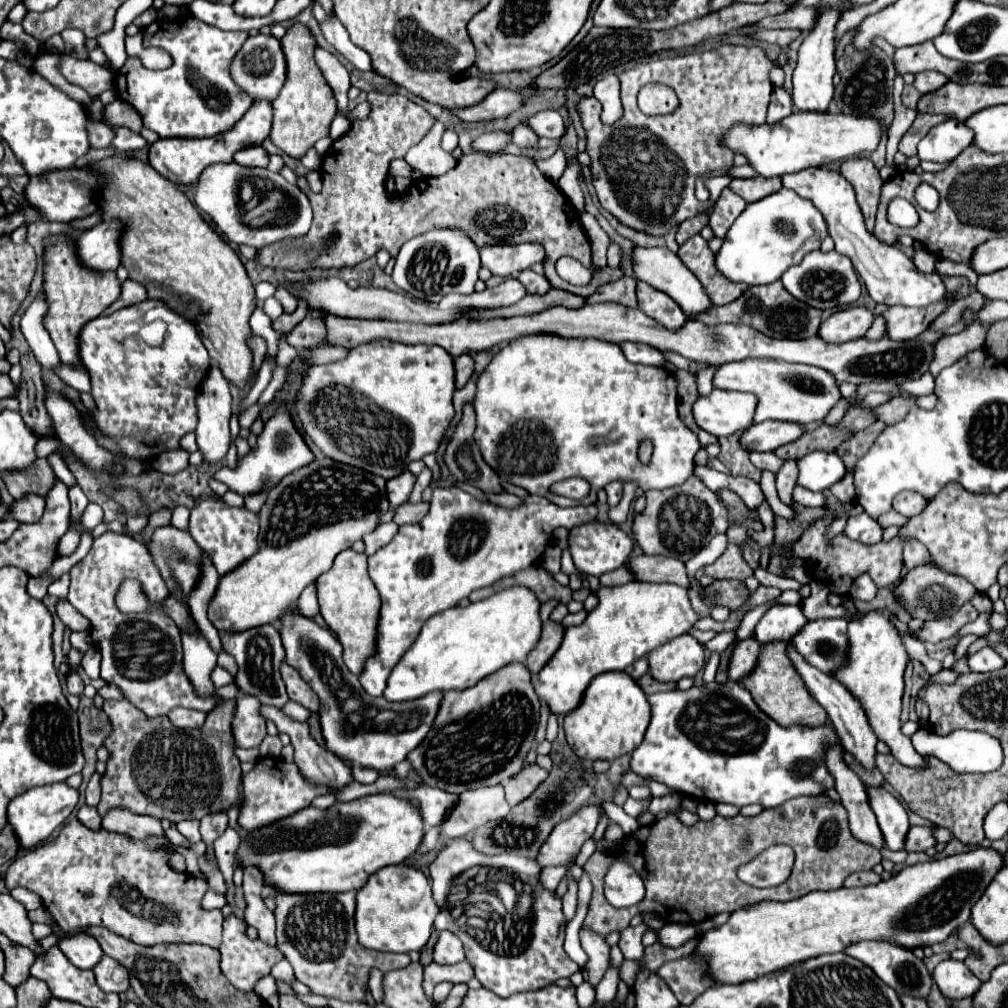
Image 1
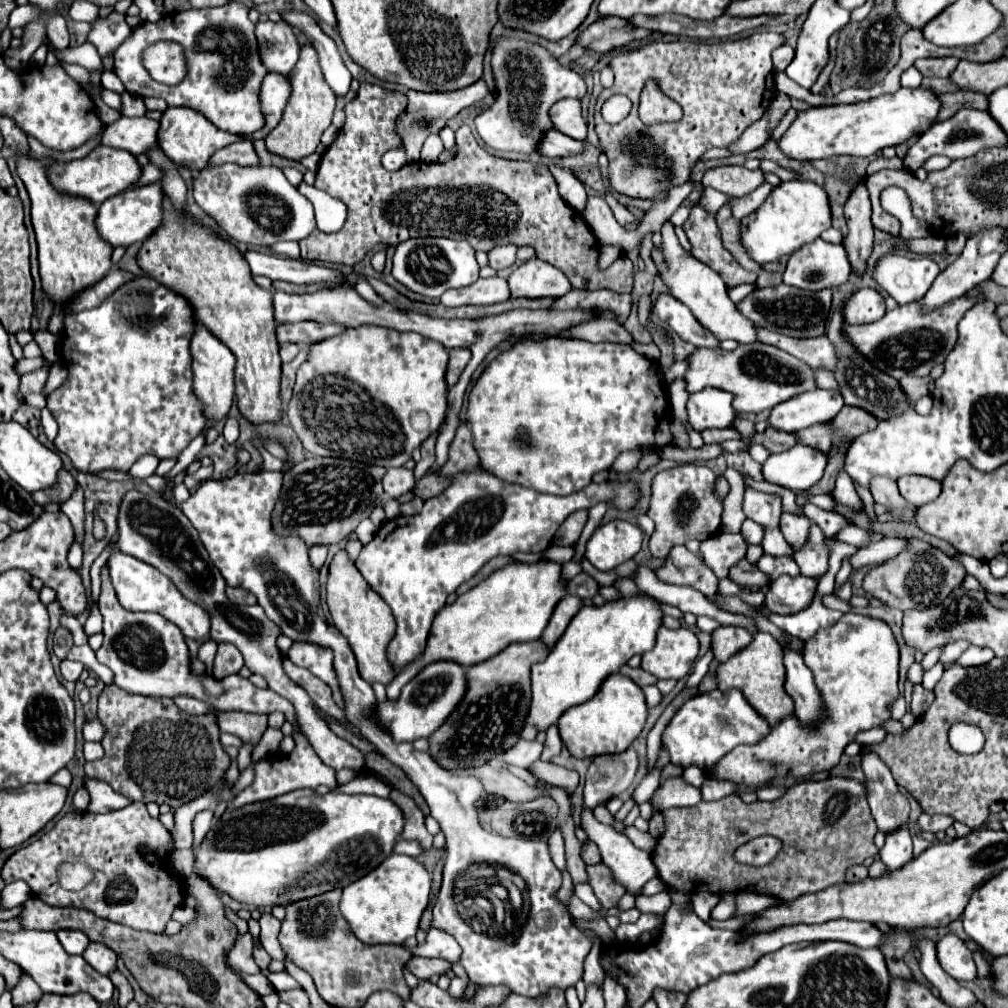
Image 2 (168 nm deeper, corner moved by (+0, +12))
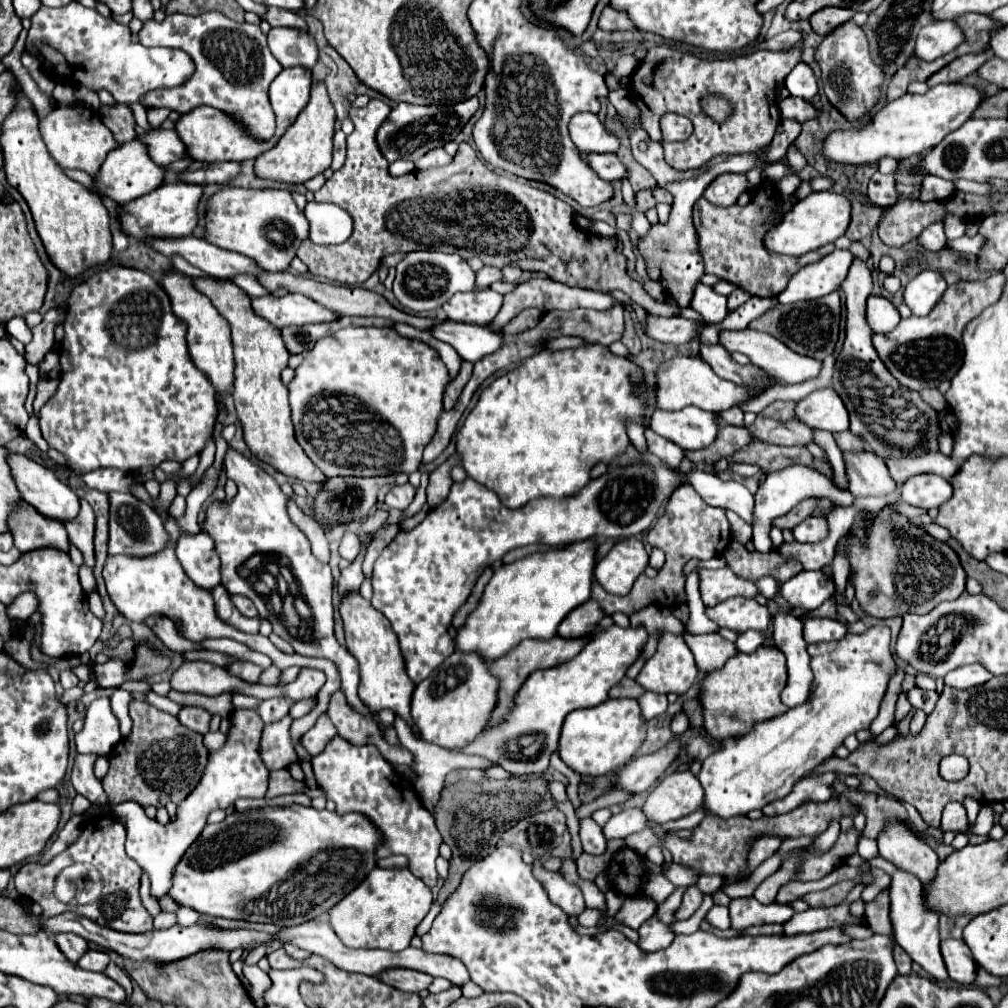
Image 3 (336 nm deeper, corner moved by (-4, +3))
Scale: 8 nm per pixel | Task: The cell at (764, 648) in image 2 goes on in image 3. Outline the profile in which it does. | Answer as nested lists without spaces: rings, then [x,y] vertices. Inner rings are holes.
[[[761,645],[753,653],[741,653],[731,657],[719,671],[713,671],[705,677],[701,685],[701,705],[705,717],[705,731],[717,735],[717,739],[745,735],[753,729],[755,723],[769,721],[777,715],[789,711],[781,703],[781,691],[787,683],[785,655],[777,647]]]

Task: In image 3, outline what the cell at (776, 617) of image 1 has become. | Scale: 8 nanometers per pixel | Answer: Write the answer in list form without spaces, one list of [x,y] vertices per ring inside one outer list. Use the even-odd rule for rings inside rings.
[[[801,571],[781,585],[781,597],[791,605],[805,611],[817,609],[825,599],[833,597],[835,585],[821,571]]]

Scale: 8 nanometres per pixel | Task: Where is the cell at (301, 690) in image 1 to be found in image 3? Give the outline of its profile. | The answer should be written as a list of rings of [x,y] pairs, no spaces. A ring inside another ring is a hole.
[[[335,691],[331,695],[327,715],[333,721],[337,733],[349,739],[353,745],[365,745],[365,743],[375,745],[375,739],[379,737],[377,727],[373,727],[373,723],[365,723],[365,719],[355,715],[355,711],[345,703],[341,691]]]

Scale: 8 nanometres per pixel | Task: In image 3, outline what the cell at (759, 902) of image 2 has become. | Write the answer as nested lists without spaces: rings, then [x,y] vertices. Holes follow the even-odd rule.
[[[856,885],[847,896],[847,899],[839,905],[824,908],[809,908],[803,913],[795,913],[783,927],[785,933],[805,933],[805,931],[817,931],[821,929],[845,925],[852,920],[850,905],[860,899],[864,885]]]

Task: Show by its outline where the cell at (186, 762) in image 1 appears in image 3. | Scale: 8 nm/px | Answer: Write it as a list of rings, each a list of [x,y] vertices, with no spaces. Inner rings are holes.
[[[131,703],[129,715],[133,729],[129,737],[121,739],[109,753],[109,773],[103,777],[103,787],[113,805],[123,801],[135,801],[139,805],[165,807],[171,799],[179,805],[201,781],[201,775],[209,761],[209,749],[203,743],[203,735],[187,729],[171,713],[159,711],[147,703]]]

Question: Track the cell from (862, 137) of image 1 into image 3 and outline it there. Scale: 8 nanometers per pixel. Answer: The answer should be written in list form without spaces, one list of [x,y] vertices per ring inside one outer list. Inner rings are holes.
[[[947,83],[929,89],[925,95],[905,93],[903,97],[887,103],[881,111],[873,115],[873,119],[861,129],[837,129],[829,133],[823,141],[821,155],[835,163],[879,163],[883,157],[891,159],[907,159],[911,155],[919,155],[927,149],[933,149],[941,139],[959,129],[975,111],[977,103],[983,99],[979,91],[969,85]]]

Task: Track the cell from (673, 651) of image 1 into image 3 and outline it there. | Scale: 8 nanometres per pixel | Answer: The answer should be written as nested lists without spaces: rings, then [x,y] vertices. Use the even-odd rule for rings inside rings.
[[[663,633],[653,657],[637,675],[637,683],[655,693],[685,693],[697,679],[697,665],[683,635]]]

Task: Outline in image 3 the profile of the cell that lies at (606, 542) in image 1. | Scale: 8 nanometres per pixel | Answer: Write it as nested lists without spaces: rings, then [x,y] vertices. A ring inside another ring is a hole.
[[[635,537],[617,541],[611,551],[597,563],[595,577],[605,591],[613,595],[627,595],[635,579],[649,563],[643,543]]]

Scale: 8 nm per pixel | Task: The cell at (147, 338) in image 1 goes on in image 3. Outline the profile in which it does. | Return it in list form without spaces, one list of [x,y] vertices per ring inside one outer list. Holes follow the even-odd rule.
[[[115,265],[115,267],[109,267],[109,269],[89,277],[85,283],[73,287],[73,293],[71,293],[67,305],[69,305],[69,315],[65,321],[65,339],[63,339],[61,351],[59,351],[61,383],[59,383],[57,393],[39,411],[43,439],[49,443],[49,447],[57,449],[59,453],[63,453],[67,457],[67,467],[75,475],[85,475],[85,473],[105,469],[105,467],[115,467],[125,473],[135,473],[145,465],[159,467],[163,461],[169,461],[169,459],[183,463],[185,459],[199,455],[205,449],[205,445],[213,439],[213,431],[215,431],[215,423],[217,423],[215,393],[213,393],[213,385],[209,383],[209,379],[205,379],[205,375],[193,365],[193,361],[187,353],[187,341],[185,341],[187,325],[185,325],[185,321],[175,317],[175,313],[171,311],[171,301],[169,301],[169,295],[165,293],[165,289],[155,279],[151,279],[147,273],[143,273],[139,269]]]

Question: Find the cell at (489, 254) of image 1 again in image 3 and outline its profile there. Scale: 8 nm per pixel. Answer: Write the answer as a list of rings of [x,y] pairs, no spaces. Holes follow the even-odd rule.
[[[483,267],[481,271],[477,271],[477,285],[481,289],[489,287],[495,281],[503,281],[503,271],[497,267]]]

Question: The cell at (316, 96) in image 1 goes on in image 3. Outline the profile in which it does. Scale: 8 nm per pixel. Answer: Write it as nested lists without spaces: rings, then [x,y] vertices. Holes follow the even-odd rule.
[[[323,81],[311,85],[311,97],[305,109],[297,115],[295,123],[285,131],[277,145],[255,159],[257,177],[281,183],[303,183],[317,173],[323,173],[331,165],[331,139],[335,133],[335,109],[329,99],[327,87]]]

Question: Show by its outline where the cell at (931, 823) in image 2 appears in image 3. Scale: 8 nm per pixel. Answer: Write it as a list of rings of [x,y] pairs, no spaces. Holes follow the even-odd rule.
[[[947,803],[945,811],[943,811],[943,819],[939,829],[943,833],[947,831],[955,831],[955,833],[967,833],[967,815],[965,815],[965,807],[961,803]]]

